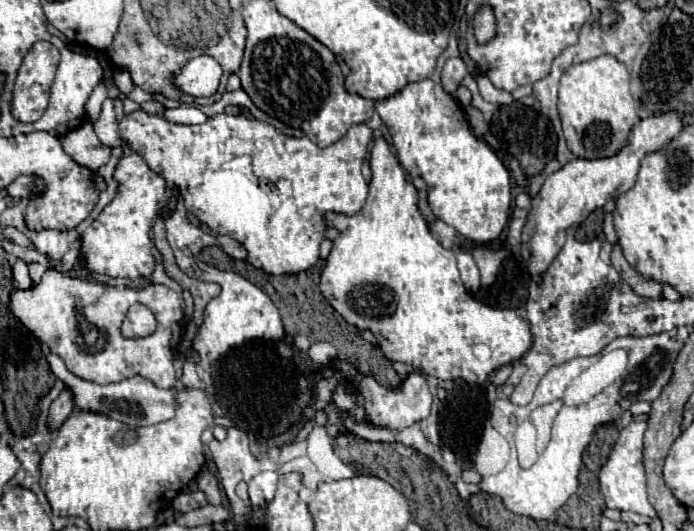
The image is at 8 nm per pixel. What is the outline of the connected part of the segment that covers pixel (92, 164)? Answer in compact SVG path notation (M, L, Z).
M83 123L81 127L69 131L61 137L61 145L65 153L81 167L87 167L89 171L99 169L109 161L109 149L103 147L93 131L91 123Z

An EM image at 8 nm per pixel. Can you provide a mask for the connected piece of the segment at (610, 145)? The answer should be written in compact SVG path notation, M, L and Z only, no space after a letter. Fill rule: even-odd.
M611 55L569 67L559 83L557 109L569 151L583 159L613 157L627 145L629 131L639 121L635 99L629 91L629 71Z

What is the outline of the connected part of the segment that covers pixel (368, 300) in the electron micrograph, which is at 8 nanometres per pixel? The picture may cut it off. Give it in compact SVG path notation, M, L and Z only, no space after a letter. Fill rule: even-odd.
M383 137L375 139L369 163L373 179L369 183L365 207L351 217L327 215L327 223L337 227L341 237L333 241L333 249L327 259L329 265L325 265L321 273L321 293L333 309L341 313L341 317L359 315L359 329L369 329L377 335L378 346L390 361L419 365L421 371L437 379L465 379L471 385L487 381L491 371L517 361L531 347L529 323L513 309L483 305L467 293L457 271L455 253L451 249L443 249L441 243L431 237L427 221L417 209L417 189L407 181L397 155Z

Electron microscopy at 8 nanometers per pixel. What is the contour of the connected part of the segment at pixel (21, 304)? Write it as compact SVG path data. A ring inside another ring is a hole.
M47 269L39 283L33 283L29 289L15 289L9 307L11 313L81 379L105 385L141 375L161 389L175 387L173 339L183 327L183 309L179 295L165 285L111 287ZM137 301L153 311L157 331L143 339L125 339L121 335L121 323L127 309Z

